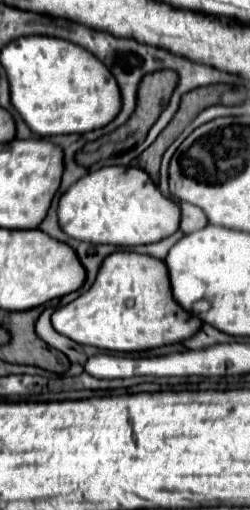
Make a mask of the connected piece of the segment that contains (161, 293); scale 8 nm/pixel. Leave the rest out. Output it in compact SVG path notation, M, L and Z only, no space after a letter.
M137 252L109 254L91 290L59 308L51 316L51 322L59 334L79 344L117 352L137 352L183 342L203 326L199 316L177 306L169 288L165 262Z

